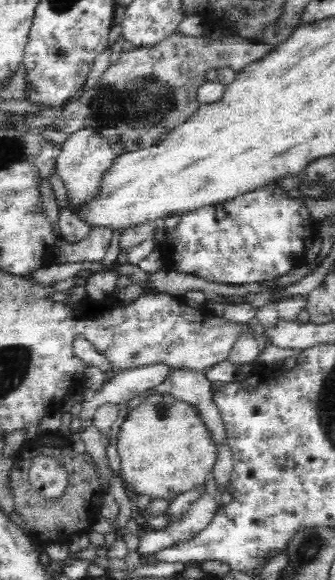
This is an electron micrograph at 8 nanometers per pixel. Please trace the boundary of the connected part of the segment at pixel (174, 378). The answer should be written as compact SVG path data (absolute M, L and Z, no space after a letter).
M173 368L165 382L151 389L150 395L169 393L174 396L174 399L195 407L205 429L209 431L211 443L219 450L228 438L224 422L220 418L219 408L213 401L211 384L204 371Z

